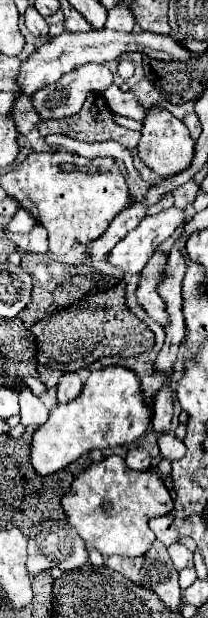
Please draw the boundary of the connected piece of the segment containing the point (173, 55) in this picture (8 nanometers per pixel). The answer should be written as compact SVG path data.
M103 29L103 31L89 31L89 33L71 33L71 31L63 31L61 35L49 39L45 45L41 45L35 53L31 53L29 59L21 65L21 71L19 71L19 77L17 77L17 83L21 85L21 91L19 91L17 95L21 95L21 93L33 95L35 91L43 89L45 85L51 85L51 83L59 81L65 73L73 71L73 69L79 67L79 65L115 61L115 59L119 59L119 57L121 57L123 53L127 53L127 51L141 51L141 53L153 57L153 59L163 59L163 61L185 61L185 59L191 57L191 53L189 53L185 47L181 47L179 43L175 43L175 39L171 39L169 35L157 35L157 33L147 33L147 31L145 31L145 33L121 33L121 31L109 31L109 29Z

